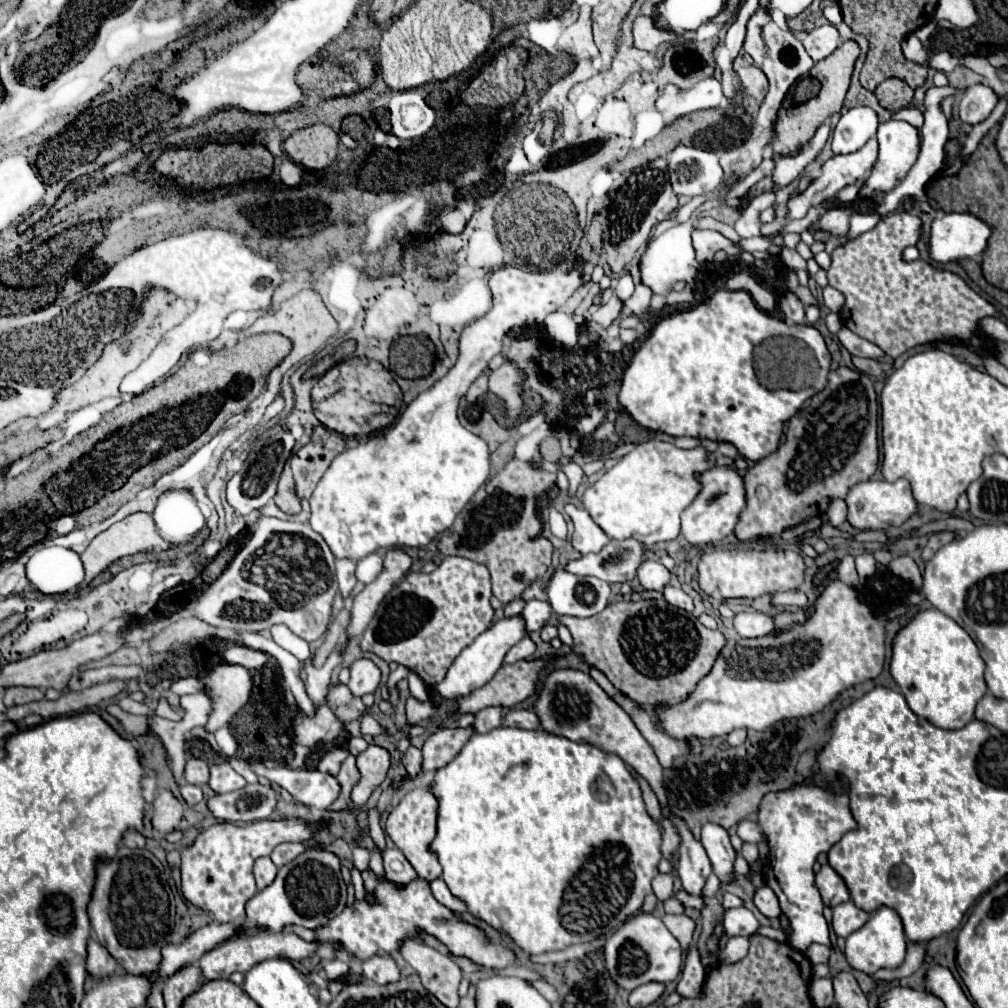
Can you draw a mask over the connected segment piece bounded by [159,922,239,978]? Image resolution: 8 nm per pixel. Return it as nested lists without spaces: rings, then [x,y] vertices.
[[[211,922],[203,928],[199,928],[197,932],[193,932],[185,942],[177,944],[167,944],[163,948],[163,962],[161,962],[161,976],[169,976],[173,972],[177,972],[179,968],[197,962],[207,950],[215,948],[219,942],[227,940],[229,936],[233,936],[237,932],[239,924],[217,924]]]

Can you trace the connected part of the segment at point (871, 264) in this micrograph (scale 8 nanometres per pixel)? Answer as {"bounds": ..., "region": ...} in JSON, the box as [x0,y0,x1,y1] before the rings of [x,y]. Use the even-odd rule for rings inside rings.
{"bounds":[827,212,1007,358],"region":[[[895,212],[885,216],[873,230],[849,238],[847,242],[839,244],[833,254],[831,254],[831,268],[827,272],[829,284],[837,288],[845,296],[845,304],[841,308],[841,318],[843,324],[859,334],[861,338],[877,344],[883,348],[883,352],[891,358],[901,356],[909,348],[921,346],[921,344],[933,344],[933,342],[949,342],[949,340],[959,340],[961,344],[969,344],[973,338],[981,340],[979,350],[987,352],[989,344],[985,340],[985,334],[979,330],[979,322],[987,316],[993,316],[1001,322],[1007,322],[1007,318],[985,298],[981,298],[963,278],[949,270],[939,270],[931,266],[925,260],[913,260],[907,262],[903,260],[903,250],[907,246],[917,244],[921,238],[921,220],[909,212]]]}

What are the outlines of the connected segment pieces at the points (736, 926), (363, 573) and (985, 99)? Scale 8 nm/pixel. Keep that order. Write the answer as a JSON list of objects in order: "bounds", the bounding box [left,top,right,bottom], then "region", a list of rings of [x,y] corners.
[{"bounds":[723,906,761,936],"region":[[[745,906],[725,910],[723,926],[729,936],[749,936],[749,934],[759,932],[759,928],[761,928],[761,924],[753,916],[753,912],[747,910]]]},{"bounds":[357,554,383,584],"region":[[[369,554],[359,560],[357,564],[357,580],[363,584],[373,582],[383,570],[383,556],[381,554]]]},{"bounds":[959,84,999,126],"region":[[[973,84],[965,90],[965,94],[959,100],[959,118],[969,126],[981,124],[993,112],[997,102],[999,96],[991,86]]]}]

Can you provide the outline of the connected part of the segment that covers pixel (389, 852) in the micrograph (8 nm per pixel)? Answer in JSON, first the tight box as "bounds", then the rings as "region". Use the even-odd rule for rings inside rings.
{"bounds":[383,848,419,884],"region":[[[387,848],[383,852],[383,866],[385,866],[387,880],[391,880],[395,884],[409,884],[419,878],[399,848]]]}

